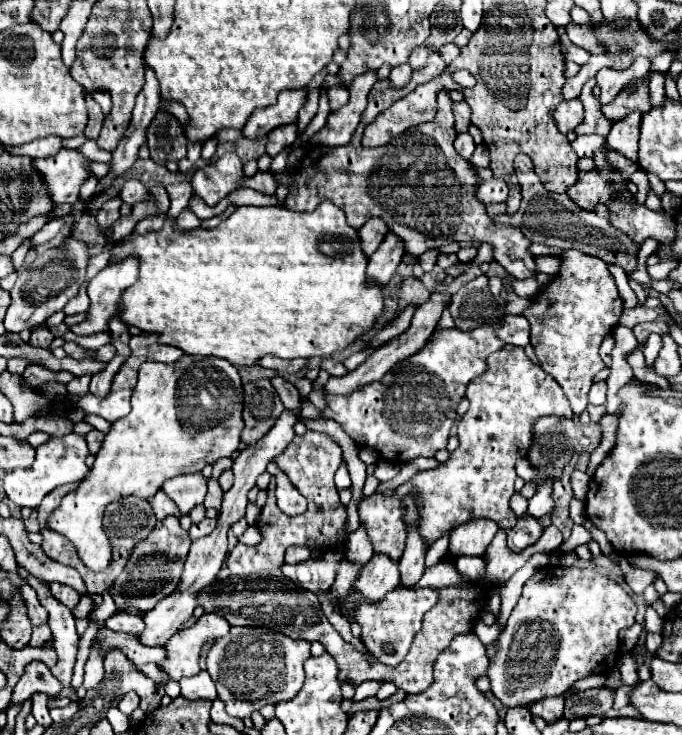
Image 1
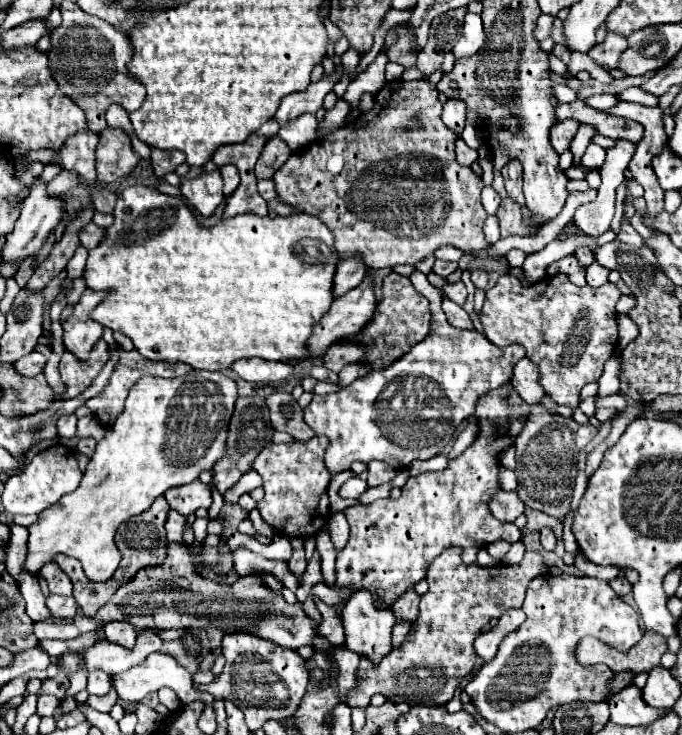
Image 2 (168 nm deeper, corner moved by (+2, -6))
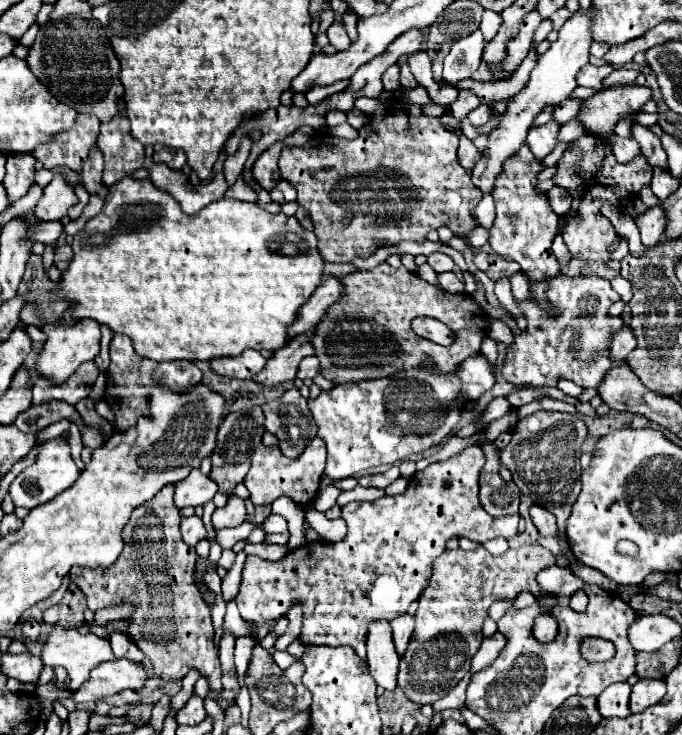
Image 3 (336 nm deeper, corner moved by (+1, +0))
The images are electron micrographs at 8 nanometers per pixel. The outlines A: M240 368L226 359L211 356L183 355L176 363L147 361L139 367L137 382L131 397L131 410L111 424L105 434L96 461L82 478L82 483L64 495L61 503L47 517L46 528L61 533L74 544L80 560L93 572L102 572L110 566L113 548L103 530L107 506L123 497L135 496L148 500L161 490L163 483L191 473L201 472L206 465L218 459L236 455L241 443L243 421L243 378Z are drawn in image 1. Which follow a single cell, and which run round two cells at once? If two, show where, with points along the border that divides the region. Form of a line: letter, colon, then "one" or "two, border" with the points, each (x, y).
A: one

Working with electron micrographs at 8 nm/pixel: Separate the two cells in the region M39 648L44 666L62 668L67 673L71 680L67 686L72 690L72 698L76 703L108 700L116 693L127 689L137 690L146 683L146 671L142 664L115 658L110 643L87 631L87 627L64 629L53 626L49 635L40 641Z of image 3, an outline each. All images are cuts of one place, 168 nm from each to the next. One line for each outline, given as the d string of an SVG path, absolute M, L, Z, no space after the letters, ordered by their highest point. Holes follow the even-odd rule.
M53 626L51 632L43 641L40 641L38 649L40 659L44 666L53 668L62 668L70 678L68 687L70 690L77 690L83 682L89 678L90 671L104 663L104 661L112 661L115 655L111 651L111 645L107 640L100 639L97 635L87 631L87 627L79 629L64 629L59 626Z
M114 658L96 665L87 681L72 690L76 703L108 700L123 690L137 690L146 683L146 671L142 664L135 664L127 659Z

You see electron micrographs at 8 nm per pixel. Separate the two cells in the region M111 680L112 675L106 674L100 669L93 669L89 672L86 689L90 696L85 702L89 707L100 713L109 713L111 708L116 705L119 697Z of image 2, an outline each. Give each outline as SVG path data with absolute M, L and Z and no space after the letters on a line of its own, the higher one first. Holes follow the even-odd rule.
M93 669L87 677L86 689L90 695L103 696L110 691L112 675L100 669Z
M111 684L110 689L111 690L103 696L90 695L85 703L89 705L89 707L92 707L92 709L100 711L100 713L109 713L111 708L116 705L116 702L119 698L113 684Z

